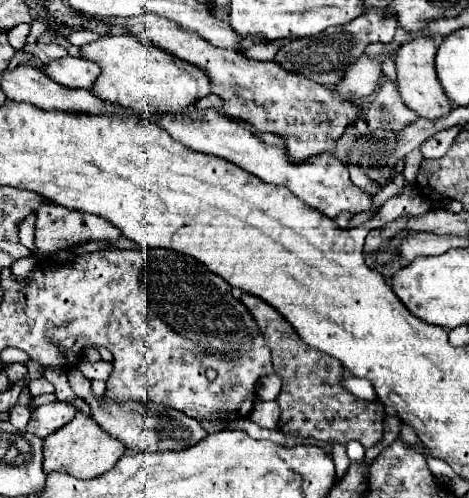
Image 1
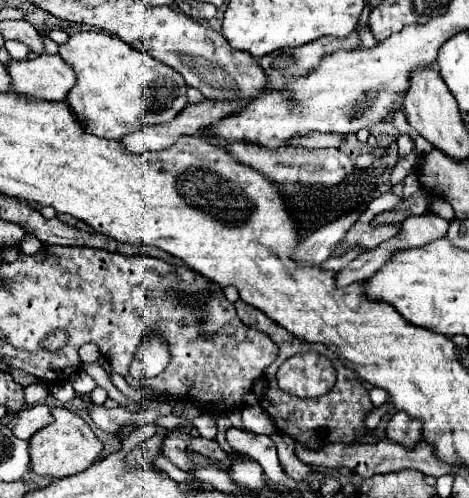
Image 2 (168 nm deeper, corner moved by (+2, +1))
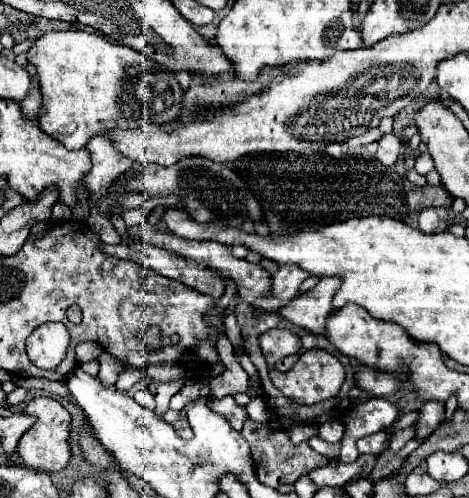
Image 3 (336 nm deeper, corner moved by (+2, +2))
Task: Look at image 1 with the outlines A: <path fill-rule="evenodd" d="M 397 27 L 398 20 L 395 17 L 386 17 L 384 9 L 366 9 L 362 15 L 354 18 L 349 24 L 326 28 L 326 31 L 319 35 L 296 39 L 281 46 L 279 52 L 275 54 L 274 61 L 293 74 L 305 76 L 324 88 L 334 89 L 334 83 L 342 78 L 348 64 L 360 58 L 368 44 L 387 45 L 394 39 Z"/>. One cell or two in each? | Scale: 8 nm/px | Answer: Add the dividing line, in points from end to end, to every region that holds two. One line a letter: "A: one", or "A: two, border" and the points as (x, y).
A: one

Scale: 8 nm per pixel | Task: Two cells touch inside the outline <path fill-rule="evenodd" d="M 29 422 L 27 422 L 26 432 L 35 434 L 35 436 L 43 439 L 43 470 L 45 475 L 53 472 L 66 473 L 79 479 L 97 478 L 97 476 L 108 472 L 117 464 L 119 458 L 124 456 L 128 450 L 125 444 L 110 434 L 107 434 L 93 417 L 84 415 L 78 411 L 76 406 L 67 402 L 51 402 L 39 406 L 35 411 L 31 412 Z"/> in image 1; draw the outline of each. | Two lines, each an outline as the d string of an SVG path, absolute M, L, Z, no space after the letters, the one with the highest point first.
M51 402L39 406L31 412L29 422L27 422L26 432L44 439L49 434L65 426L78 413L78 408L67 402Z
M79 412L74 418L43 439L43 470L45 475L53 472L66 473L79 479L97 478L117 464L128 450L125 444L107 434L93 417Z

